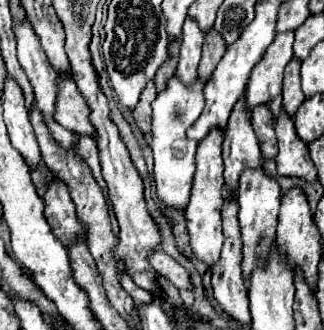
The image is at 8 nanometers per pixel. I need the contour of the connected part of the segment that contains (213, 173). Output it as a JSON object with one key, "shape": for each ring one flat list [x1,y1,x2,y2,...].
{"shape":[[208,132,204,142,198,144,196,152,196,176,194,186,190,194,190,202,186,206,186,222,190,232,190,244,194,254,204,260,208,266,212,266,222,250,224,234,222,234,222,220,220,220,220,208,224,204,224,164,222,164,222,140,224,132]]}

